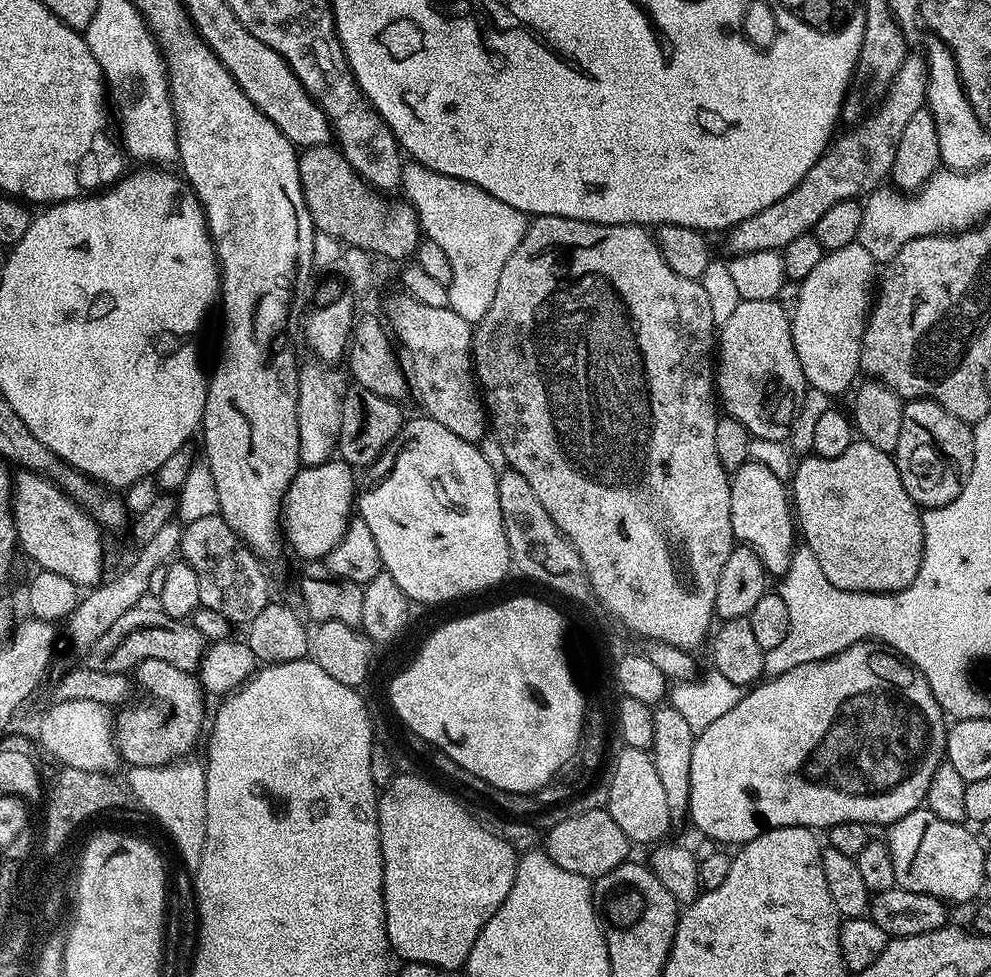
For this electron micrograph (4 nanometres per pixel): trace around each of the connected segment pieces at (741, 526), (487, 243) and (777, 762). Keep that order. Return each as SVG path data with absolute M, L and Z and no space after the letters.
M749 459L730 476L730 526L732 535L743 547L754 550L769 577L782 578L790 566L796 536L794 516L790 511L790 492L766 466Z
M415 162L405 163L403 167L400 182L403 199L418 214L421 233L427 239L438 242L438 246L442 246L446 253L446 258L450 258L452 280L448 283L448 307L454 310L454 314L458 314L458 318L466 318L468 324L475 326L484 317L486 310L490 310L494 294L498 294L498 278L502 278L502 266L506 266L506 258L510 258L518 242L522 242L530 223L529 217L522 210L514 210L514 206L498 202L494 194L486 194L486 190L465 180L438 174Z
M875 642L852 644L836 656L794 666L794 670L786 670L786 674L765 679L751 690L745 691L740 697L738 706L734 706L734 710L722 714L722 718L710 722L706 730L698 733L694 742L694 754L690 754L690 800L687 819L692 820L693 826L702 835L717 840L720 843L717 845L720 846L746 845L767 832L769 828L799 826L813 830L827 830L833 828L838 822L847 820L869 826L893 824L898 818L910 814L924 804L930 778L936 773L936 767L945 759L946 723L944 724L944 720L946 721L946 714L938 706L921 672L916 671L907 660L897 656L895 652Z

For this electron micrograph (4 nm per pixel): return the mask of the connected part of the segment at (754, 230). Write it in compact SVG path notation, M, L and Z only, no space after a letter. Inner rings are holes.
M909 54L905 56L898 74L894 74L894 82L890 90L885 94L884 101L880 107L875 109L874 114L869 114L859 121L849 130L845 136L837 135L830 146L825 147L822 158L814 162L814 166L808 168L808 173L800 177L798 186L786 194L786 198L778 198L774 206L766 206L758 214L738 222L733 228L727 229L729 253L739 254L741 252L757 252L758 250L770 250L777 252L783 250L794 238L802 234L812 232L816 227L818 218L830 210L830 206L838 206L838 202L847 200L860 200L876 191L889 179L892 167L894 166L894 154L898 154L898 142L902 142L902 133L906 131L906 126L910 118L918 109L925 107L928 99L928 62L923 55Z

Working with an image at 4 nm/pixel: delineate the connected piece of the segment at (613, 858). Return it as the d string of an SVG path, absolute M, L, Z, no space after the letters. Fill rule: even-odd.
M600 808L577 814L574 818L567 818L548 830L543 837L542 848L553 862L562 866L562 870L570 870L570 874L597 878L629 859L630 842L626 834L622 834L618 822L614 822L614 818L610 818L610 814Z

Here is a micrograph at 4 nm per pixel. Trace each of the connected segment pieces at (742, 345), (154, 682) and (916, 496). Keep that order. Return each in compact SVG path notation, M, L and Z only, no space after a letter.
M748 299L737 301L737 305L727 316L721 332L719 329L716 342L716 373L714 376L714 384L721 407L725 410L727 415L734 417L738 422L742 422L742 424L746 426L748 432L753 436L753 439L766 441L785 441L791 435L792 424L796 420L797 414L800 412L808 389L805 371L802 370L802 364L798 361L797 351L794 350L791 317L789 316L787 309L783 309L778 303L780 302L775 299Z
M150 658L135 668L134 680L144 687L149 700L148 704L140 704L136 709L124 706L115 713L114 743L119 759L131 767L161 767L187 757L187 752L199 740L201 743L206 728L206 693L200 687L199 679L166 662L158 662L158 658Z
M921 398L905 403L902 434L898 437L894 459L906 494L910 494L921 509L941 508L962 494L962 486L974 466L972 430L973 425L954 418L954 414L938 402Z

